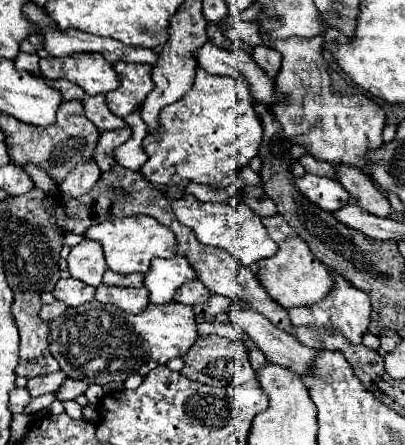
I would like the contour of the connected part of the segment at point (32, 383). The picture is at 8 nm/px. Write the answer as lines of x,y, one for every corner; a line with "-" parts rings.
53,372
53,374
45,374
45,376
37,376
37,378
31,378
27,382
27,390
31,394
31,398
37,398
41,394
47,394
47,392
55,392
57,386
61,386
61,382
65,380
65,372

